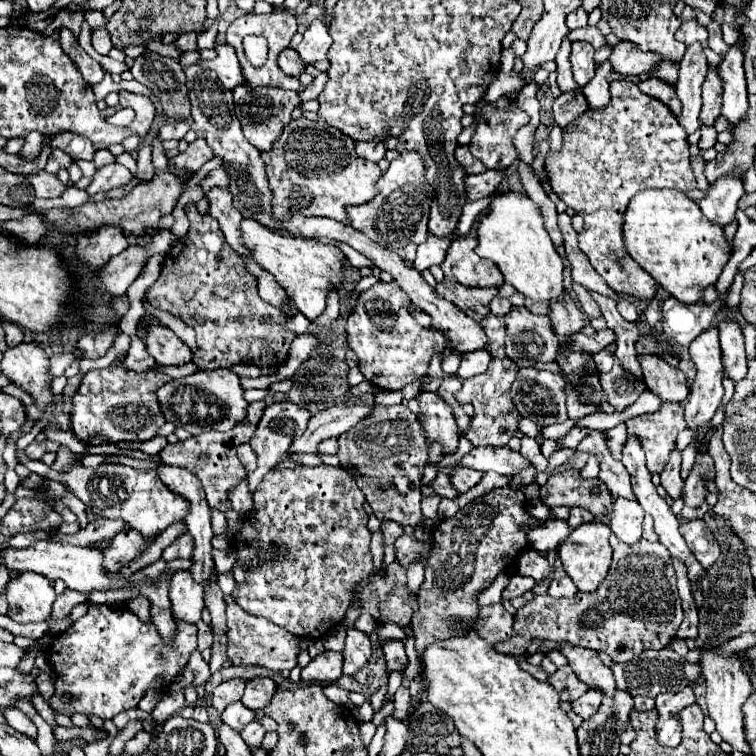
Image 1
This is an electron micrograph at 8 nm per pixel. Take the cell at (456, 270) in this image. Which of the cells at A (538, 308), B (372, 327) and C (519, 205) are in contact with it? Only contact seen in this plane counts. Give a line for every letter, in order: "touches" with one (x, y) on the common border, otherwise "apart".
A: apart
B: apart
C: touches (489, 260)

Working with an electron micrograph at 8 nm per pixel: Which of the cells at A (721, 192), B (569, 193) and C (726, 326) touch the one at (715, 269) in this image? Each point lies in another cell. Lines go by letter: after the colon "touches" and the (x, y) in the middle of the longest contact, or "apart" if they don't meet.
A: touches (706, 216)
B: touches (622, 226)
C: apart

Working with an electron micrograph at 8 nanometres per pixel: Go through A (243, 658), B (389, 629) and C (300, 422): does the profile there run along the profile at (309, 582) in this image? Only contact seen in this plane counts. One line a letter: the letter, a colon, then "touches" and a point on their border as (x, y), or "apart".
A: touches (263, 616)
B: apart
C: touches (261, 480)

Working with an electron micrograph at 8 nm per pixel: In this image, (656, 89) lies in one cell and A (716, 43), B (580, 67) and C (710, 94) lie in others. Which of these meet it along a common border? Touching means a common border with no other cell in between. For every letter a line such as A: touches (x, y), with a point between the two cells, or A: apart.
A: apart
B: apart
C: apart

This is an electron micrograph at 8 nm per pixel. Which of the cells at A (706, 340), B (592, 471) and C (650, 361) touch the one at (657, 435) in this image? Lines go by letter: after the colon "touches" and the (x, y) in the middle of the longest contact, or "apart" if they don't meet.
A: touches (684, 416)
B: apart
C: touches (670, 401)

